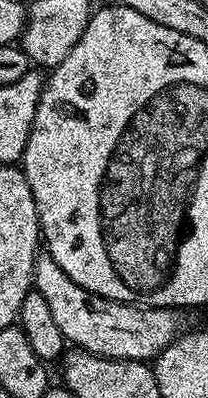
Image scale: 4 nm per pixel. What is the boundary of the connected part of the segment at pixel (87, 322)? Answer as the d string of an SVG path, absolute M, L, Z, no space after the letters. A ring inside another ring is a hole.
M40 256L34 261L33 289L48 302L63 339L69 345L71 342L71 347L87 350L101 358L149 363L162 354L164 348L182 337L187 329L186 318L182 315L185 313L181 309L173 306L135 306L132 302L117 302L96 296L80 288L80 284L65 275L64 268L60 268L56 260L49 256Z

